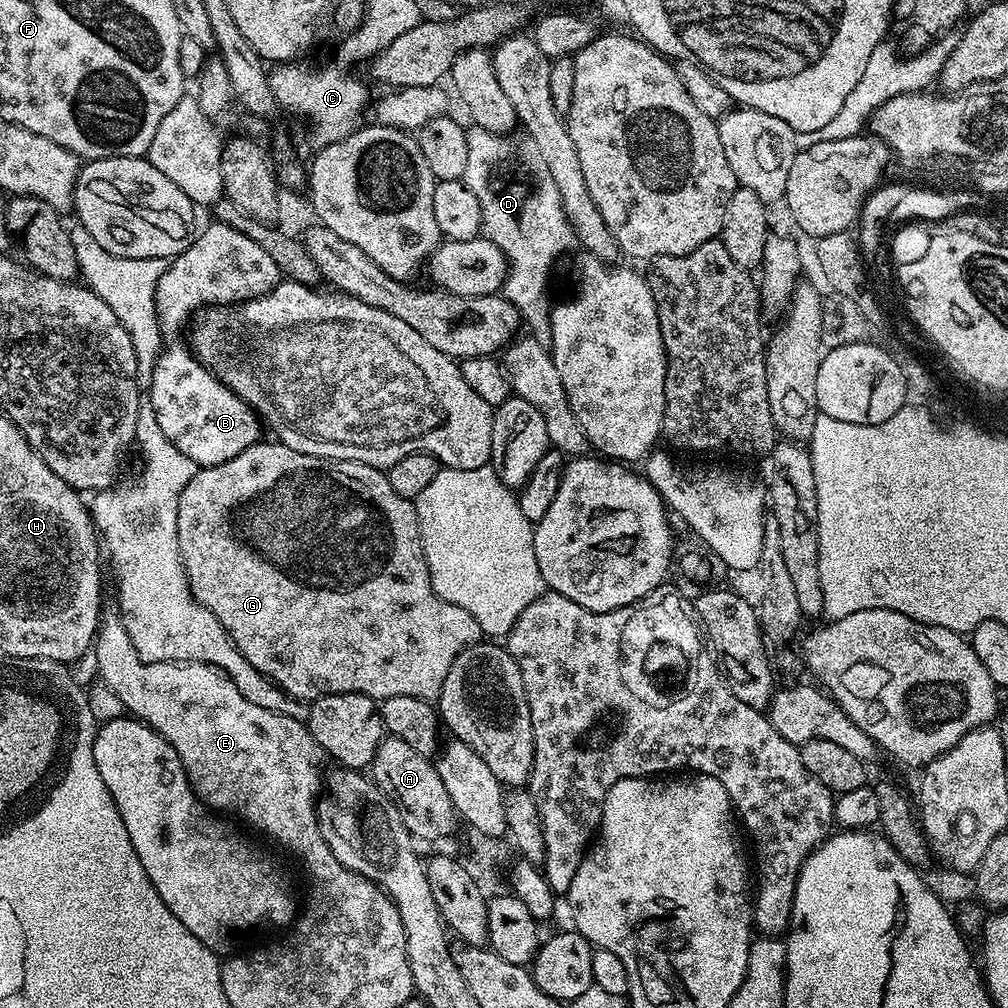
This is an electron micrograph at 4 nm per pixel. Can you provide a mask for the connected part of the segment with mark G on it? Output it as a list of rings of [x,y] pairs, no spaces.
[[[279,442],[271,443],[255,444],[246,450],[242,450],[242,454],[230,458],[230,462],[222,462],[213,468],[200,468],[194,474],[194,478],[190,478],[190,482],[186,482],[186,486],[178,498],[178,546],[192,597],[203,608],[210,610],[210,614],[214,614],[214,618],[218,618],[218,622],[222,622],[222,626],[228,631],[228,636],[234,642],[234,646],[244,655],[246,662],[250,662],[250,666],[254,666],[254,670],[266,674],[266,678],[273,680],[278,687],[286,690],[286,694],[290,694],[294,698],[311,702],[330,694],[353,692],[354,694],[366,694],[371,700],[377,702],[391,696],[409,696],[410,698],[422,698],[429,702],[435,701],[442,690],[442,682],[446,682],[446,674],[450,674],[450,666],[454,666],[454,658],[458,658],[458,654],[462,654],[462,650],[466,650],[471,644],[477,643],[481,639],[482,633],[474,614],[462,610],[462,606],[454,606],[450,602],[446,602],[432,589],[430,570],[426,566],[426,558],[424,557],[424,539],[420,537],[420,523],[418,522],[415,503],[402,498],[402,494],[394,494],[394,486],[390,486],[387,471],[369,464],[359,464],[357,460],[327,460],[321,456],[298,454],[298,450],[290,450],[290,446]]]

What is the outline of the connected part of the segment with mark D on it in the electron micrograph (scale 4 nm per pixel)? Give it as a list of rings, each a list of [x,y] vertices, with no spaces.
[[[475,126],[466,132],[466,170],[462,177],[465,186],[478,198],[478,206],[482,209],[481,233],[485,240],[494,242],[498,250],[508,259],[509,272],[504,279],[502,295],[504,299],[519,310],[527,331],[538,346],[547,352],[552,351],[552,301],[546,295],[548,280],[554,262],[576,244],[576,232],[562,210],[562,198],[558,194],[558,186],[554,186],[554,178],[550,178],[550,170],[542,154],[538,154],[538,146],[520,134],[501,134]]]

